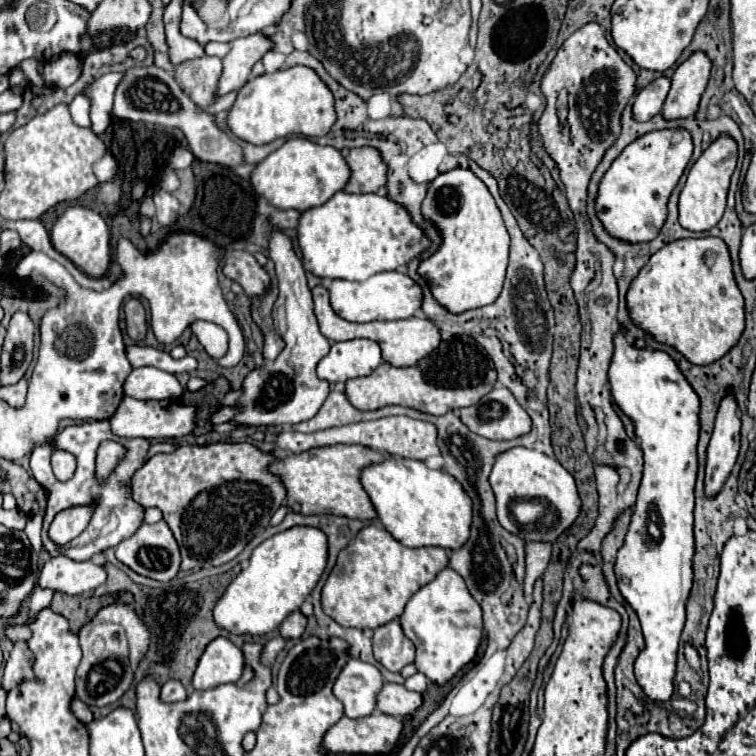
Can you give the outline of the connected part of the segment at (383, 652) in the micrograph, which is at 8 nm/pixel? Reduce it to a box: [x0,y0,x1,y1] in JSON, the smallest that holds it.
[374,620,414,672]

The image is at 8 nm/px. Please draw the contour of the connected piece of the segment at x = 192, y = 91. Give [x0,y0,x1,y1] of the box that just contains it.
[174,56,222,108]

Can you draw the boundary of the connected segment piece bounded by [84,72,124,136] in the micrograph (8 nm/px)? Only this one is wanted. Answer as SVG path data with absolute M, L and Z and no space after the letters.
M110 72L100 76L96 82L92 82L92 86L88 86L88 90L84 90L84 94L92 102L90 120L92 120L92 130L98 136L108 128L112 120L112 98L122 78L124 78L124 72Z

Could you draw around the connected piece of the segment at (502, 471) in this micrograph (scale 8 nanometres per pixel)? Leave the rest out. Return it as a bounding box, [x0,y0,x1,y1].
[490,448,582,542]

